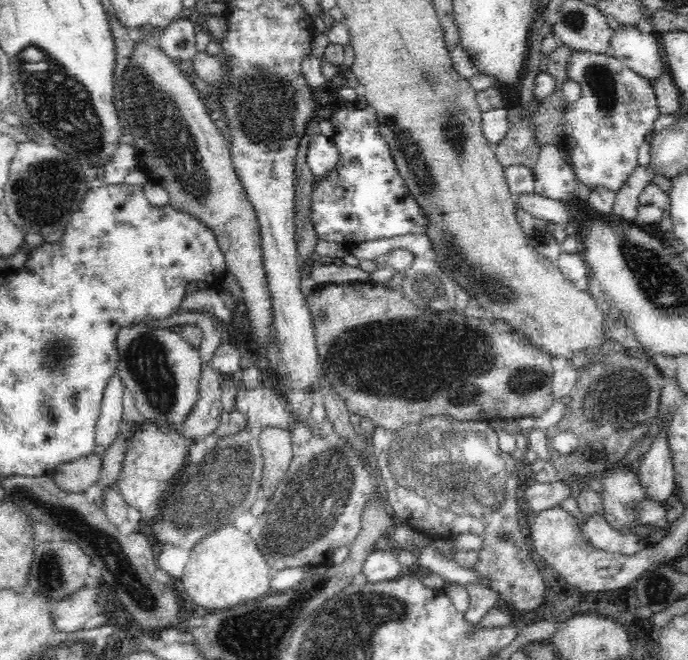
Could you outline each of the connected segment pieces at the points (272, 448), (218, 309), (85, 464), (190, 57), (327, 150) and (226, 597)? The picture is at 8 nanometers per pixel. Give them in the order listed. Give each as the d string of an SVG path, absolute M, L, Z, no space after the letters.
M278 427L264 428L259 440L263 457L263 474L260 482L264 486L264 496L270 500L292 462L290 431Z
M198 289L186 295L179 310L182 312L203 312L224 324L228 324L233 318L232 311L222 300L219 291L209 289Z
M91 453L73 462L58 465L50 476L64 492L84 493L99 480L100 472L102 456Z
M178 18L162 32L160 49L182 66L193 62L198 54L195 46L196 33L194 18Z
M322 134L314 135L307 146L307 165L312 171L314 178L324 176L332 170L337 163L339 153L333 138L328 138Z
M230 525L220 526L212 531L204 540L197 542L189 554L186 572L183 572L180 580L198 606L220 610L272 592L269 582L273 570L264 562L256 542L250 538L242 538L240 534L236 534L234 526Z

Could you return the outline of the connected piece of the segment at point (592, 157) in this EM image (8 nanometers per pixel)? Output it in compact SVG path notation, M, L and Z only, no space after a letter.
M575 52L568 62L568 80L581 86L581 96L576 102L566 102L562 122L562 138L559 143L570 155L570 166L577 178L590 190L606 187L615 192L623 185L627 176L638 166L638 148L646 134L659 118L659 103L652 83L622 64L618 58L605 53Z

